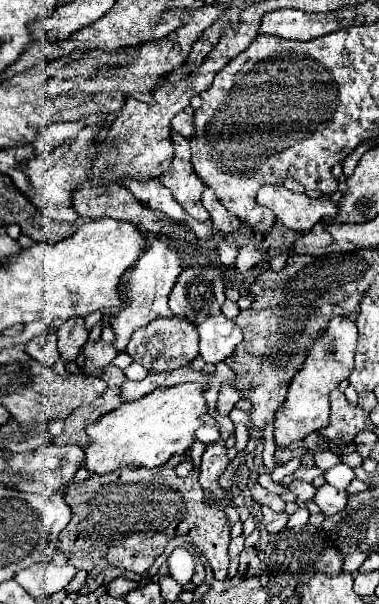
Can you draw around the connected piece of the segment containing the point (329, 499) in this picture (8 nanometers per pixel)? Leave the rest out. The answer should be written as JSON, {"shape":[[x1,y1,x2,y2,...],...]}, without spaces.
{"shape":[[324,485,324,487,318,489,318,493,314,497,314,503,320,507,320,513,324,517,330,517,330,515,336,515,342,507,346,507,348,493,346,491,338,491,332,485]]}

